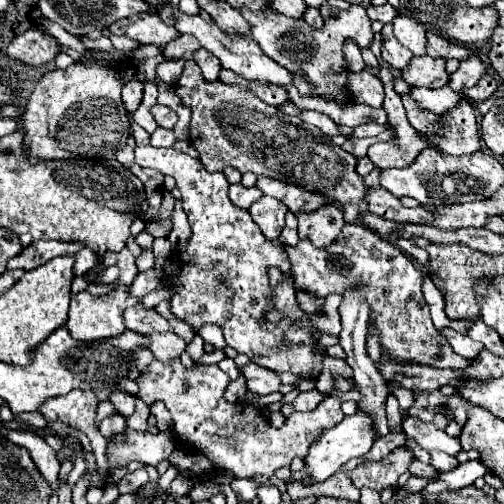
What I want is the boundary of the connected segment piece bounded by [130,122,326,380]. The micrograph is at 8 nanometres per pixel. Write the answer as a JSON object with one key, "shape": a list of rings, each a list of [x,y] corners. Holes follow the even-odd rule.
{"shape":[[[130,124],[132,136],[136,138],[136,164],[142,168],[156,168],[176,180],[192,232],[186,248],[170,260],[172,270],[166,276],[172,284],[172,296],[168,298],[172,314],[188,322],[194,330],[206,322],[218,324],[226,344],[246,354],[258,366],[278,374],[292,372],[316,380],[322,372],[326,352],[316,350],[318,334],[296,302],[296,288],[290,280],[282,280],[276,290],[268,284],[270,266],[290,272],[290,260],[286,260],[282,240],[268,240],[254,224],[250,212],[230,202],[230,184],[222,172],[208,172],[196,158],[174,148],[154,148],[150,144],[150,134],[138,124]],[[266,304],[274,304],[274,310],[282,314],[278,322],[266,320],[266,312],[270,312]]]}

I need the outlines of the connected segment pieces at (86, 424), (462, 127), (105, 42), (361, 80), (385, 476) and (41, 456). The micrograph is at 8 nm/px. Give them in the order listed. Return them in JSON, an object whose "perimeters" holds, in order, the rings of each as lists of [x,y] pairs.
{"perimeters":[[[[72,390],[66,396],[46,400],[46,404],[42,404],[42,408],[38,408],[38,412],[48,422],[60,420],[60,422],[64,422],[68,426],[74,426],[74,428],[82,430],[91,442],[98,472],[103,476],[108,469],[107,442],[94,426],[96,406],[98,406],[98,398],[96,398],[96,394],[92,390]]],[[[458,102],[454,110],[448,114],[442,114],[444,122],[444,136],[428,136],[432,144],[440,152],[462,156],[462,154],[474,154],[480,150],[480,136],[478,136],[478,122],[476,122],[476,108],[468,102]]],[[[80,36],[79,40],[89,51],[109,52],[113,49],[113,45],[112,45],[111,41],[105,36],[102,36],[101,38],[98,38],[95,40],[88,39],[85,36]]],[[[352,72],[352,76],[348,76],[348,88],[354,92],[354,100],[358,104],[368,104],[374,108],[380,108],[384,102],[384,86],[380,82],[380,78],[364,72]]],[[[396,448],[380,462],[370,462],[370,460],[360,462],[350,472],[350,480],[354,482],[356,488],[372,488],[378,492],[390,486],[396,488],[396,480],[402,472],[408,470],[410,460],[412,454],[406,448]]],[[[4,428],[4,430],[8,434],[8,440],[12,440],[18,446],[24,446],[30,452],[40,474],[50,484],[52,494],[56,494],[58,492],[58,470],[60,470],[60,460],[56,456],[56,452],[40,436],[36,436],[32,432],[16,432],[16,430],[8,430],[8,428]]]]}

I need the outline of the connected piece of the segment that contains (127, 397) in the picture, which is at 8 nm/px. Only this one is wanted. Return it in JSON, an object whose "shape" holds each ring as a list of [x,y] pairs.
{"shape":[[[116,390],[116,392],[112,392],[110,394],[110,400],[112,400],[112,404],[116,406],[116,410],[122,414],[122,416],[130,416],[132,412],[134,412],[134,396],[132,394],[128,394],[128,392],[122,392],[122,390]]]}

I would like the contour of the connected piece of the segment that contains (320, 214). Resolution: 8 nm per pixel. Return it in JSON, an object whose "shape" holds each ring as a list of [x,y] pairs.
{"shape":[[[322,206],[312,214],[298,216],[298,232],[302,240],[310,240],[314,248],[328,248],[338,240],[338,234],[344,226],[342,210],[338,206]]]}

